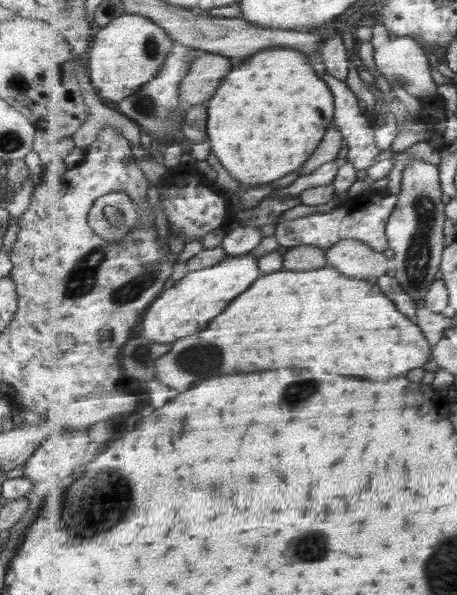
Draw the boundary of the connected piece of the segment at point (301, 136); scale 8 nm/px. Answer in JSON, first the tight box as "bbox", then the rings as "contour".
{"bbox":[210,47,336,186],"contour":[[[290,47],[266,50],[248,58],[224,80],[218,96],[210,104],[210,140],[214,144],[214,152],[234,178],[248,186],[267,185],[296,172],[314,156],[316,148],[328,134],[328,128],[335,124],[336,102],[330,86],[316,74],[304,52]]]}

